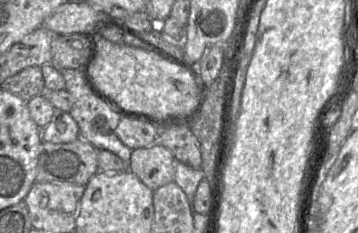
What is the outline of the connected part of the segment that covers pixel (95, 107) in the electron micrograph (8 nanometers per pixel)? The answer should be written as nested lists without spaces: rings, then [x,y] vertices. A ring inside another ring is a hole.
[[[65,68],[60,72],[65,79],[65,90],[72,97],[72,108],[69,113],[78,124],[79,137],[91,143],[97,150],[113,152],[127,164],[127,169],[129,169],[132,149],[127,147],[116,133],[121,117],[90,91],[83,79],[81,69]]]

